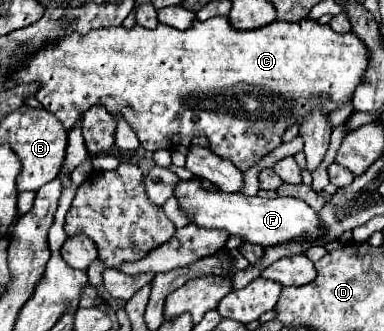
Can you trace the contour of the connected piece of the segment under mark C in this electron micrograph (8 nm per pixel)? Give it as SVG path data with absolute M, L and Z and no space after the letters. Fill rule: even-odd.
M212 17L208 21L196 19L186 31L168 25L158 25L156 29L134 25L128 31L124 27L112 27L94 29L88 35L72 33L52 49L36 53L36 59L28 61L28 65L16 73L16 81L38 81L42 87L36 99L56 115L66 129L70 129L88 107L104 105L110 113L120 113L130 123L146 151L172 149L178 145L188 147L190 139L206 137L218 157L232 161L244 173L280 145L288 127L300 125L302 117L308 117L316 107L332 113L352 101L354 89L364 83L366 69L368 47L352 31L336 33L330 25L302 19L296 23L272 21L260 29L240 33L228 25L228 17Z

